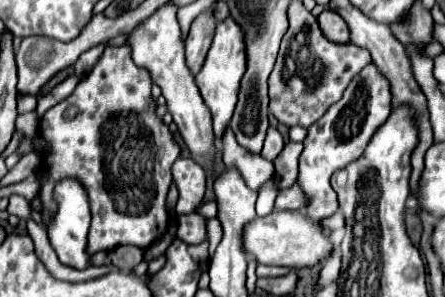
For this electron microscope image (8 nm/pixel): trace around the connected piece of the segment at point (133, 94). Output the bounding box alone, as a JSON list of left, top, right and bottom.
[39,45,181,253]

